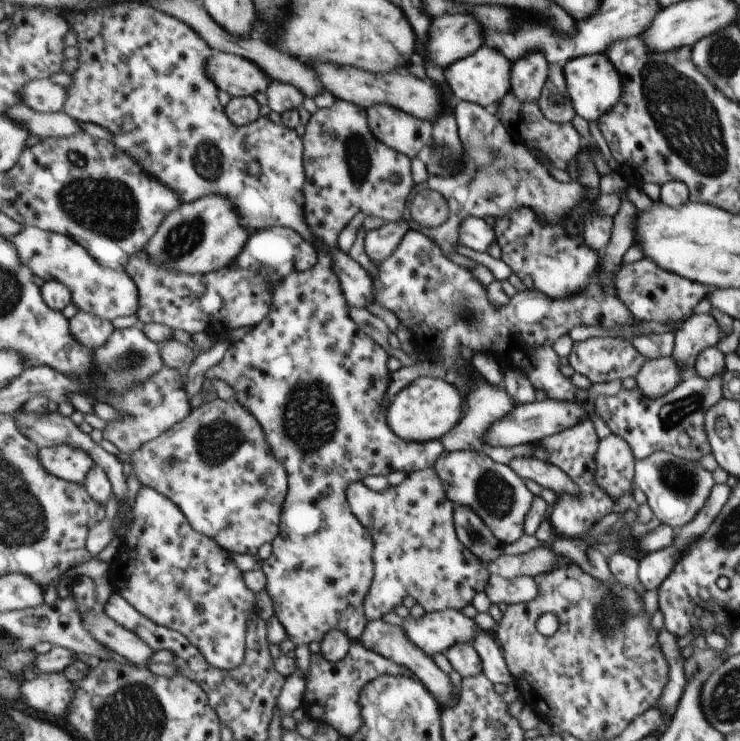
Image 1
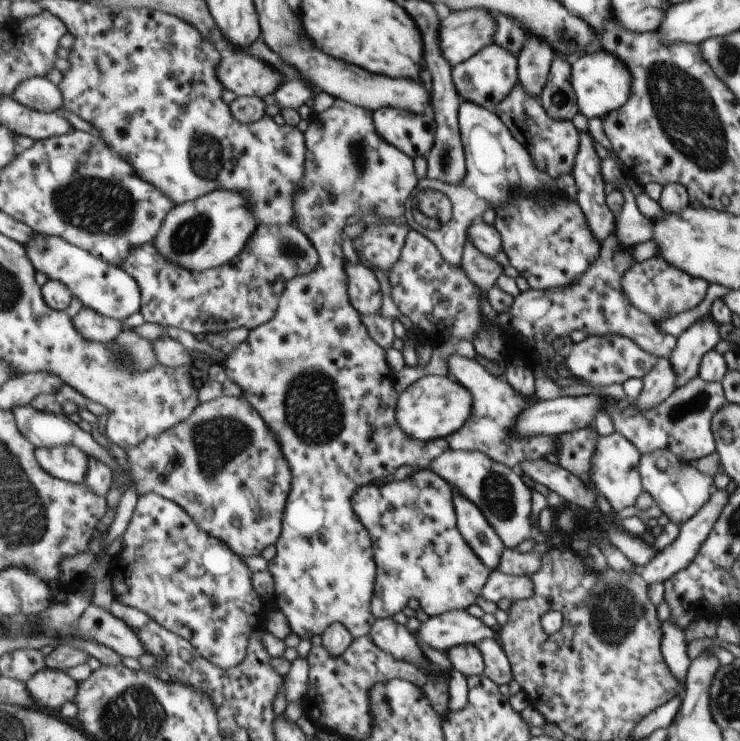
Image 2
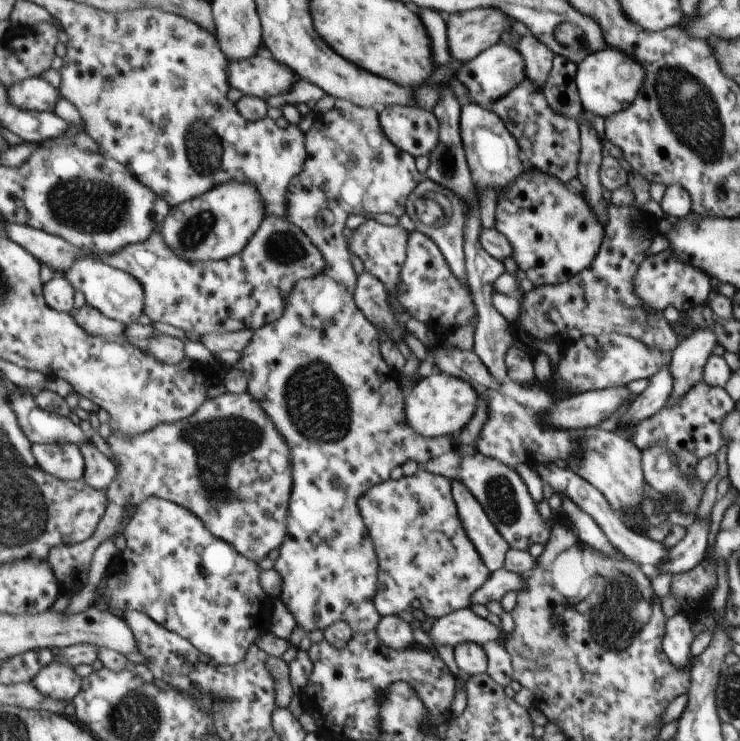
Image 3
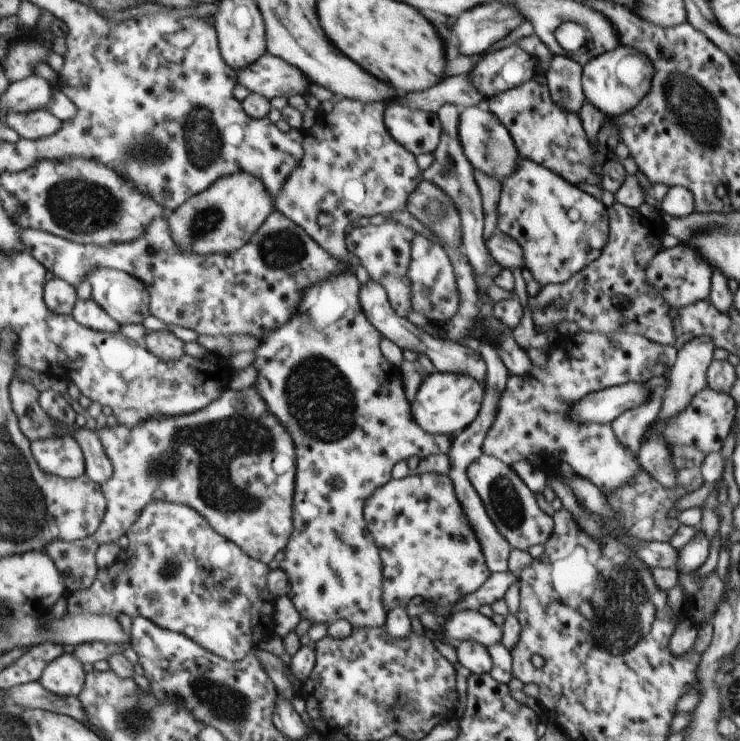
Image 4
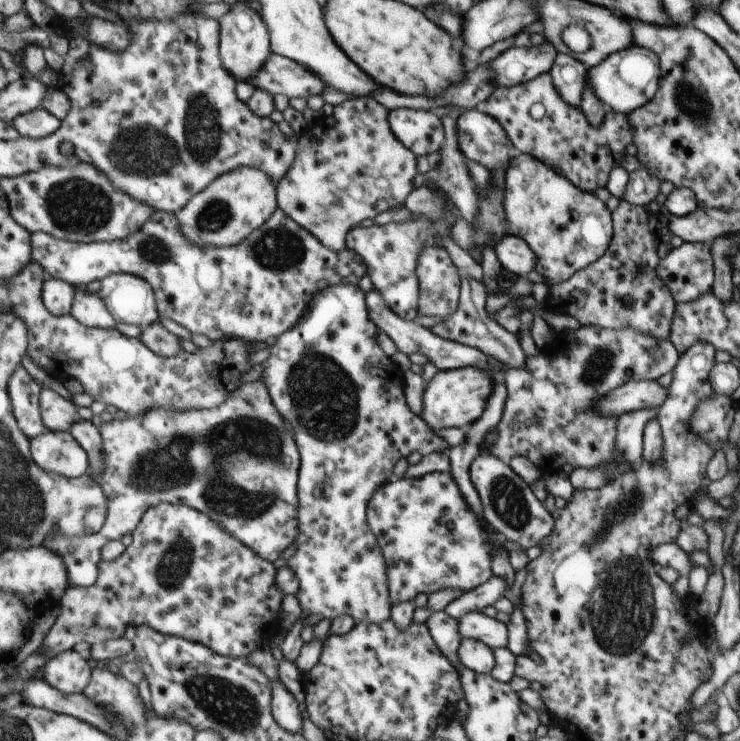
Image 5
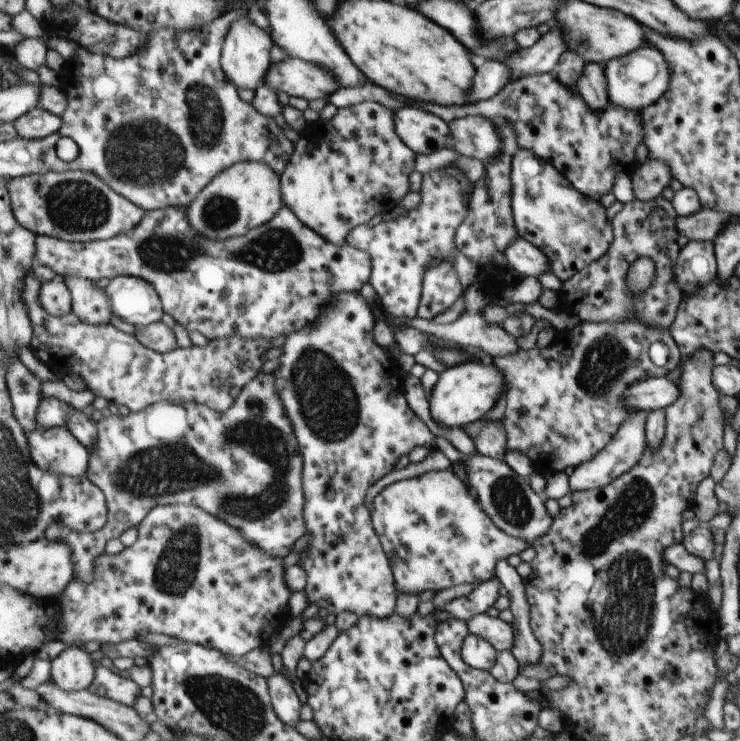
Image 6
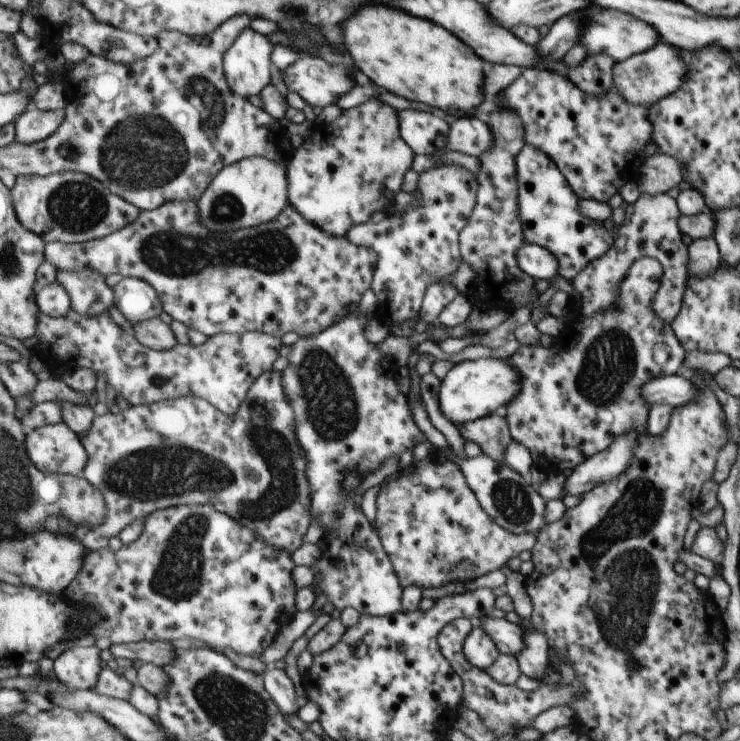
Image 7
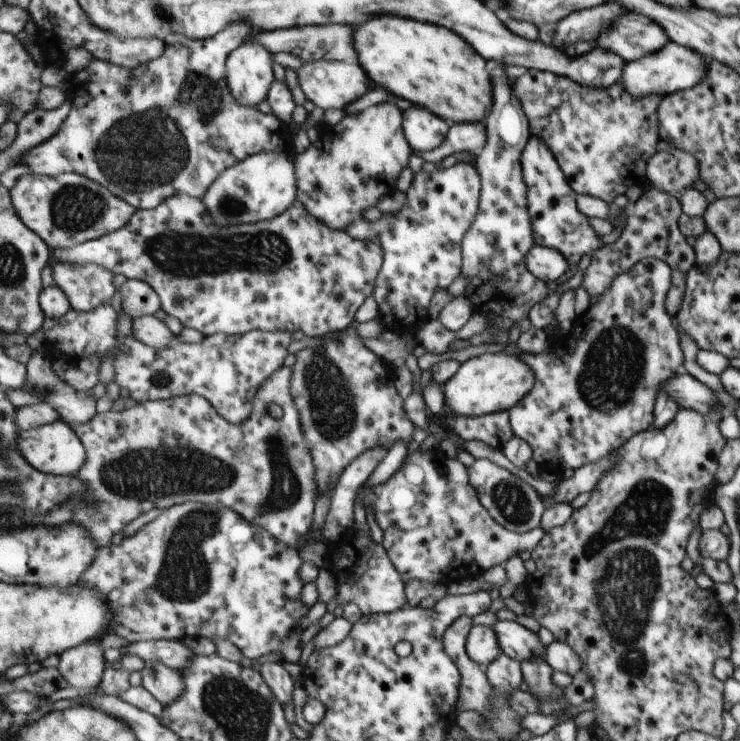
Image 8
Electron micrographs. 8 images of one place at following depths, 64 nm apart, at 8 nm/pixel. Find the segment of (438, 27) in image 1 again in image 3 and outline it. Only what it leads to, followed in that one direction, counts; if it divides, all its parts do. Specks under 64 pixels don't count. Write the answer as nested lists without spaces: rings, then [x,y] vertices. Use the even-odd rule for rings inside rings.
[[[494,8],[450,14],[446,32],[452,58],[465,63],[478,57],[484,50],[498,44],[500,34],[508,24],[510,20]]]

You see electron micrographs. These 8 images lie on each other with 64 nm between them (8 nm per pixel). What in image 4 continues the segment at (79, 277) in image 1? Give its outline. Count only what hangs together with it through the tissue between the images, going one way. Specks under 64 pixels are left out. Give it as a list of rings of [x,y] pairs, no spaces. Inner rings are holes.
[[[94,268],[88,278],[93,287],[92,297],[104,310],[112,315],[120,324],[143,324],[148,316],[152,316],[152,294],[146,282],[126,271],[111,268]]]

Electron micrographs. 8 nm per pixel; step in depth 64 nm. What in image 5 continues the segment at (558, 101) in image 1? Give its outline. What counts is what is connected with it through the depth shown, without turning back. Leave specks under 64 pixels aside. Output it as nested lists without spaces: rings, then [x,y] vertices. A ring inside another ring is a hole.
[[[558,54],[549,73],[556,90],[560,92],[560,98],[564,98],[564,102],[572,106],[579,107],[587,76],[587,68],[582,66],[582,62],[568,54]]]

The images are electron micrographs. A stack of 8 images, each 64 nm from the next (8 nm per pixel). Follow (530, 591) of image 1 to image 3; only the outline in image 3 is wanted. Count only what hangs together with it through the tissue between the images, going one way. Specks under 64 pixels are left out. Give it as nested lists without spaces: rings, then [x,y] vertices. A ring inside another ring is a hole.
[[[506,569],[491,571],[490,580],[482,589],[476,590],[472,605],[500,601],[506,592],[519,592],[524,588],[525,577]]]

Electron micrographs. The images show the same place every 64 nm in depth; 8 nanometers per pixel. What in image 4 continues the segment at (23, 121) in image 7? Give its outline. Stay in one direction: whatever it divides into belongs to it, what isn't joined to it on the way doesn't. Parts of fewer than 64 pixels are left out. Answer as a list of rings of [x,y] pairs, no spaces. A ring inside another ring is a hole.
[[[48,109],[10,114],[10,116],[3,116],[3,118],[6,118],[6,122],[18,130],[23,138],[36,141],[54,136],[64,126],[64,121]]]

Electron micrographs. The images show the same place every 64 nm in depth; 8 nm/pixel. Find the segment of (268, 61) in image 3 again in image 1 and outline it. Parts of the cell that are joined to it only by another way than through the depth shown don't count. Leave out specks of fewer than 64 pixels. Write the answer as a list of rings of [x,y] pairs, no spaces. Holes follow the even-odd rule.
[[[220,51],[208,60],[208,76],[231,97],[266,92],[272,82],[272,78],[268,78],[268,74],[248,58]]]

